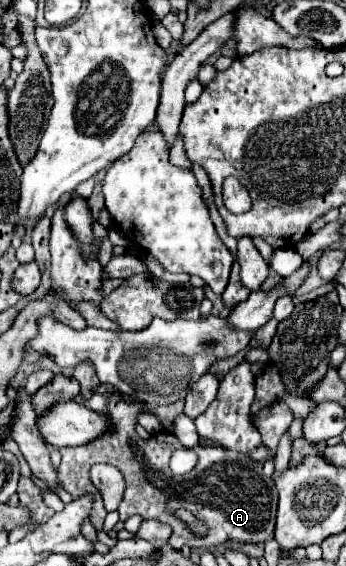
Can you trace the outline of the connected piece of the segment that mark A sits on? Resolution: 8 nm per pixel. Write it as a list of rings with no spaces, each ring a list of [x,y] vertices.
[[[114,392],[106,398],[104,416],[112,422],[112,428],[92,440],[90,444],[76,446],[76,448],[60,448],[62,464],[58,468],[60,480],[58,484],[72,494],[72,498],[80,498],[84,494],[92,494],[92,512],[90,520],[96,530],[102,528],[106,510],[102,506],[100,492],[92,486],[88,478],[88,470],[96,462],[116,466],[124,480],[124,498],[118,506],[120,520],[140,514],[144,520],[160,520],[168,524],[174,516],[168,514],[170,510],[184,508],[192,512],[198,520],[206,522],[208,536],[194,538],[190,542],[190,550],[218,550],[226,542],[238,544],[266,544],[274,538],[274,524],[276,524],[276,506],[278,506],[278,490],[274,480],[264,476],[262,460],[250,460],[248,456],[232,450],[222,448],[204,448],[200,444],[194,446],[194,452],[200,456],[196,468],[184,476],[174,476],[168,462],[174,450],[180,448],[178,438],[172,432],[156,432],[148,440],[142,440],[134,426],[138,422],[138,414],[142,406],[130,400],[124,400],[120,392]]]

